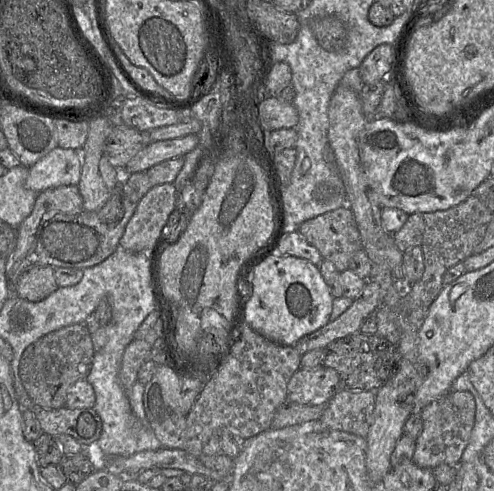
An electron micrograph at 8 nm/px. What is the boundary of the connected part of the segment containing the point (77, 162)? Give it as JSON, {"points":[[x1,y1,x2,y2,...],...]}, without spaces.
{"points":[[56,147,29,167,25,188,37,193,59,186,77,186,82,170,82,148]]}

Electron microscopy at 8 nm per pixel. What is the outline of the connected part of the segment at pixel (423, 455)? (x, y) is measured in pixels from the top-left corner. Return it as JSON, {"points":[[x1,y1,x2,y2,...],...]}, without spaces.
{"points":[[449,391,425,406,421,412,423,429,416,439,413,462,421,467,434,469,441,464,457,465,468,445,476,415,476,402,469,391]]}

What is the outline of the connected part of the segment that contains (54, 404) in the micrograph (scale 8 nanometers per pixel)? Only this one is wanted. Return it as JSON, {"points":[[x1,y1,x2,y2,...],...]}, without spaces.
{"points":[[75,324,51,332,23,352,19,363,19,376,32,407,58,409,64,407,66,393,78,380,85,380,94,358,92,338,85,324]]}

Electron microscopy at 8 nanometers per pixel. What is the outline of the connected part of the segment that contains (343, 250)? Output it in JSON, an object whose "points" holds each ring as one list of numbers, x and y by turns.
{"points":[[346,196,346,206,342,206,341,208,326,212,322,215,304,221,298,227,297,231,306,239,308,243,313,245,319,251,323,260,330,261,339,272,347,270,352,256,357,251,363,249,362,239,354,215,351,209,347,206,347,196]]}

